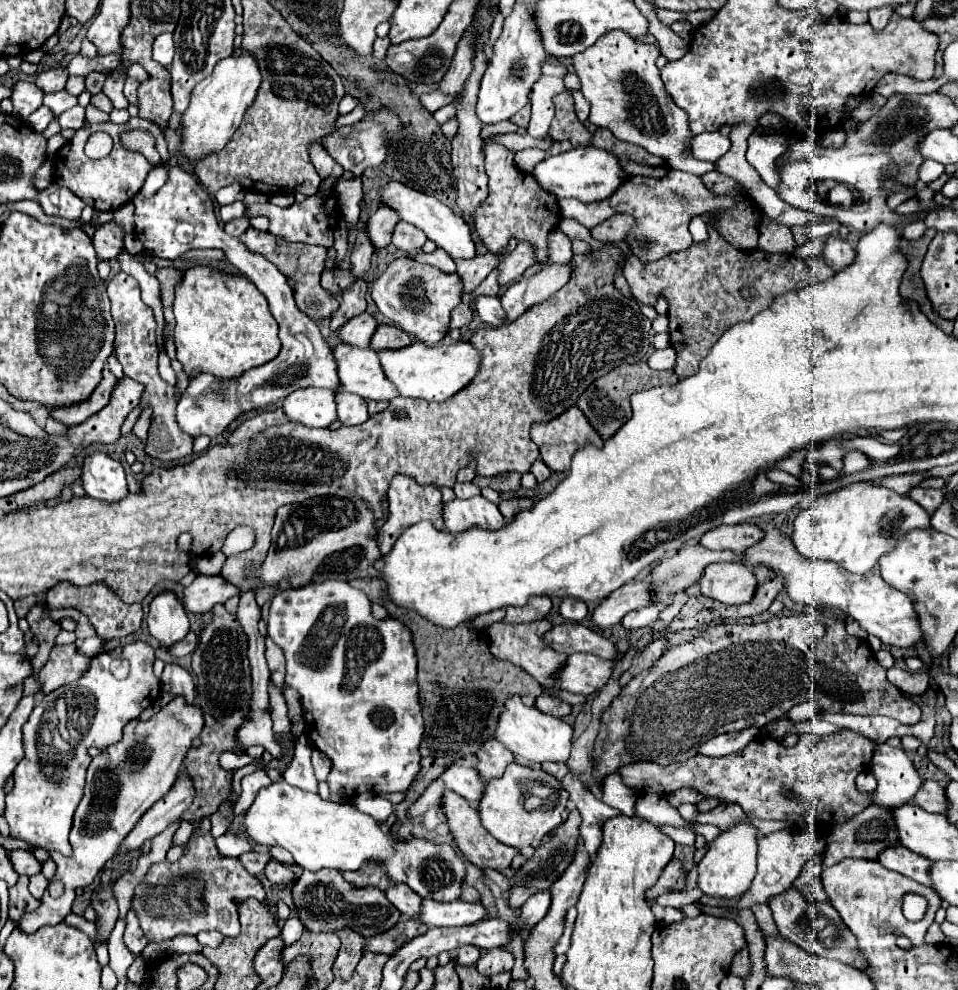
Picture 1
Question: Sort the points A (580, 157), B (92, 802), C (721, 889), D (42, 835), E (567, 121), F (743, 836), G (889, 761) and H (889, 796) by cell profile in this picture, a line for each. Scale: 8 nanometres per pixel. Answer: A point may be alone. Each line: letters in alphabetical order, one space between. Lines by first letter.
A
B
C F
D
E
G H

